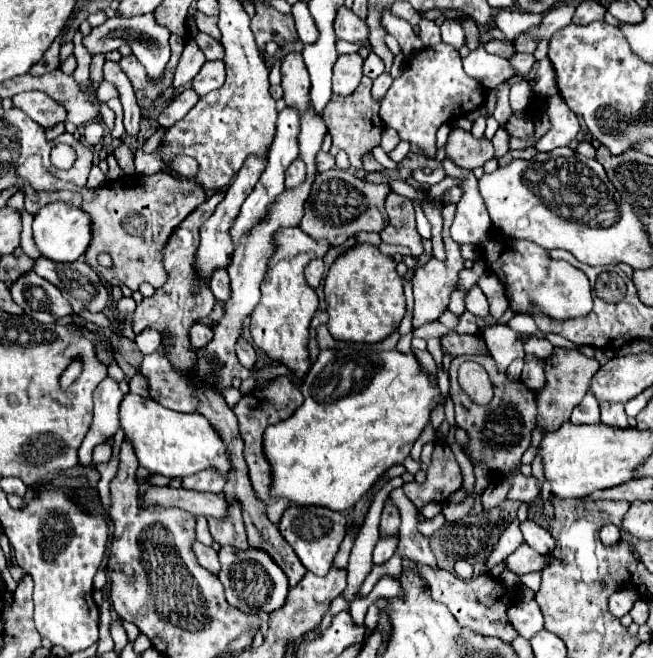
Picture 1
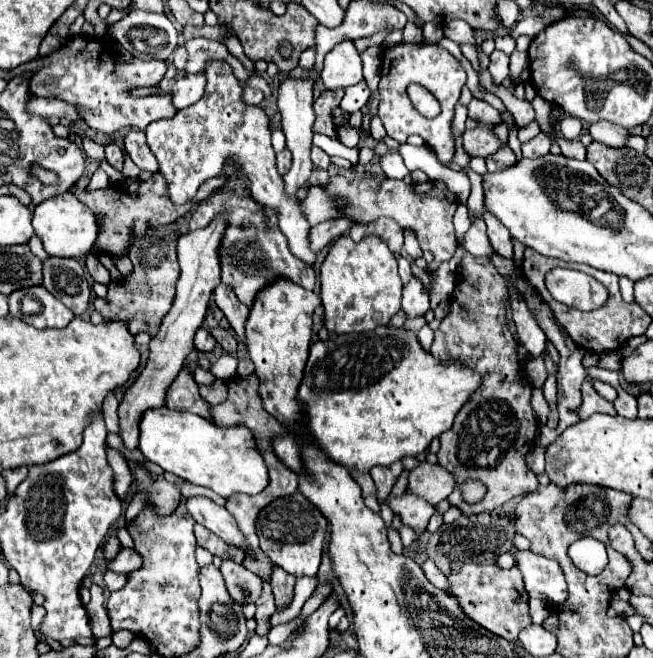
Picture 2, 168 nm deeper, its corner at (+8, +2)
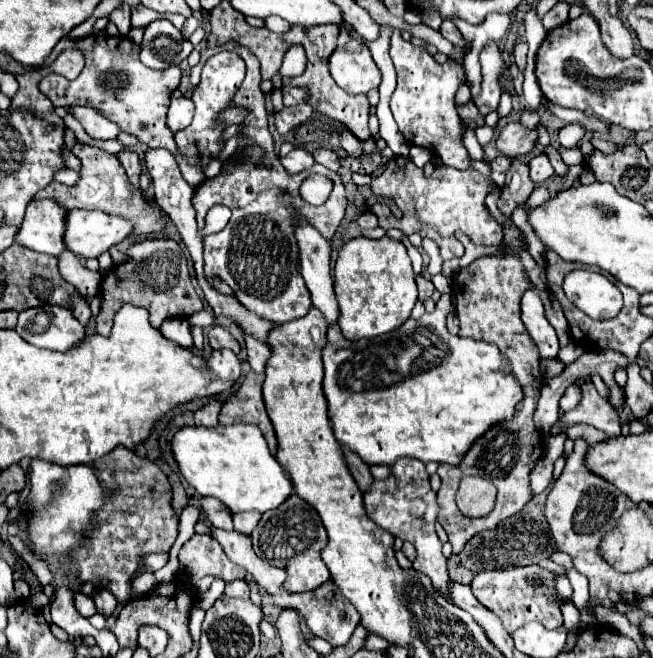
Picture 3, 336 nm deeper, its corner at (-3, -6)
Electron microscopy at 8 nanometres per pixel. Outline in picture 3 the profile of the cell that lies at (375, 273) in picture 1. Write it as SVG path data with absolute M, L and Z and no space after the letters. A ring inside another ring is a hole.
M387 235L381 239L355 237L345 243L339 251L333 279L341 311L337 323L341 333L351 341L377 337L401 327L417 303L417 285L407 249L401 241Z

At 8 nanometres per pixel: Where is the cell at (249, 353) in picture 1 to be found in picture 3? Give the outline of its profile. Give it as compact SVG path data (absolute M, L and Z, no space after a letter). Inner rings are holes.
M217 325L209 331L209 343L213 349L229 349L233 353L239 353L239 349L241 349L237 339L227 329L217 327Z

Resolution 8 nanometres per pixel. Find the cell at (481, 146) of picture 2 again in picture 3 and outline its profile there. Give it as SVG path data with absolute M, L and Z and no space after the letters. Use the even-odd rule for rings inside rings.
M511 121L501 129L499 137L495 139L495 147L501 155L515 159L519 155L529 153L535 141L537 141L537 133L533 129L531 131L523 129L519 121Z

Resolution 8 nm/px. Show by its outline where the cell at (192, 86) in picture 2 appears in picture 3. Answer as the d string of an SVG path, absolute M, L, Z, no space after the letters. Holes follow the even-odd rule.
M181 97L181 99L173 99L169 113L167 113L167 125L171 131L179 131L185 129L191 119L195 115L195 103L189 97Z

